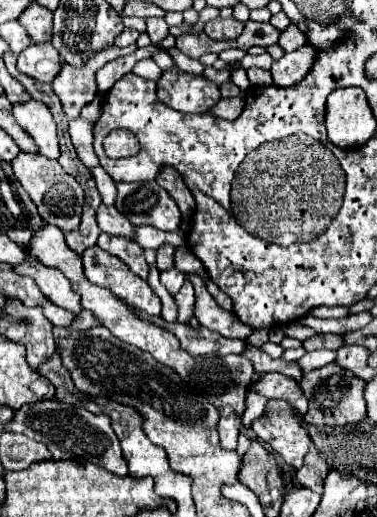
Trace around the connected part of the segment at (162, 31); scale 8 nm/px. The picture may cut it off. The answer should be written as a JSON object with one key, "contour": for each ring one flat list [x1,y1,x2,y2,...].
{"contour":[[148,17,146,19,146,29,152,39,152,43,158,43,168,35,168,23,162,17]]}

